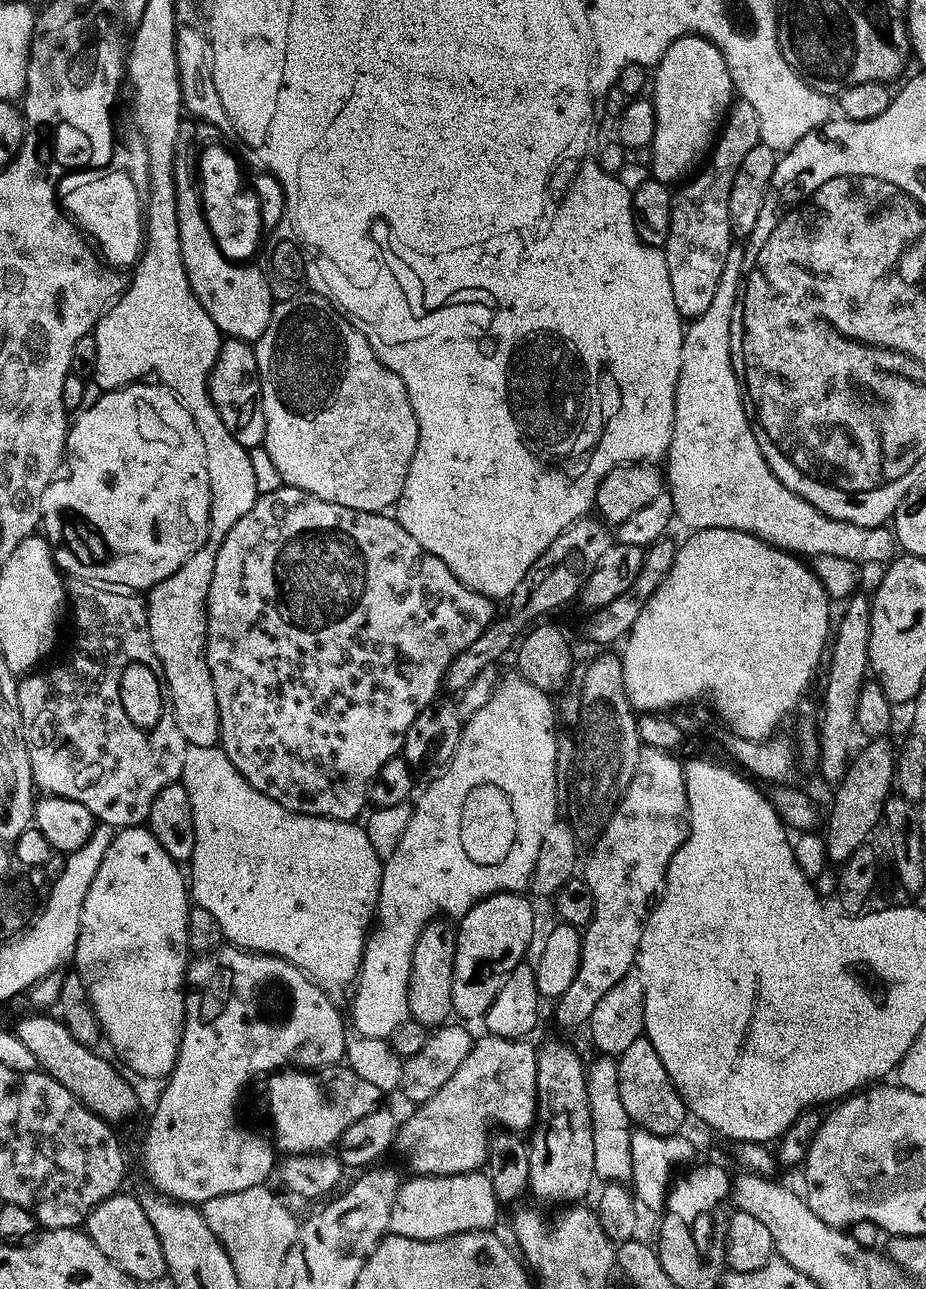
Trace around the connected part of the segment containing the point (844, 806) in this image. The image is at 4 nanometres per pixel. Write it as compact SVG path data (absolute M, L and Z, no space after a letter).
M891 739L873 740L868 748L851 761L848 773L837 787L836 800L828 822L828 832L825 833L828 860L831 865L843 866L858 853L858 848L869 838L877 827L881 827L884 819L884 808L894 795L894 785L897 783L898 748L891 744Z

